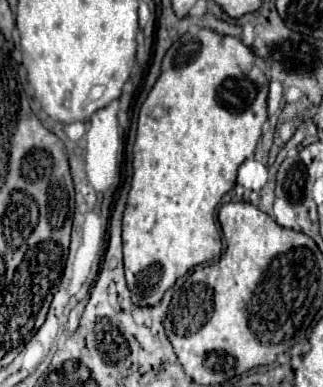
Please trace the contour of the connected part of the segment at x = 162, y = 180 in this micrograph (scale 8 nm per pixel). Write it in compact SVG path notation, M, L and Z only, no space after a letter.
M191 29L189 33L185 33L181 39L177 39L169 51L163 57L161 63L161 75L157 79L157 83L153 85L153 89L149 91L141 111L139 111L139 127L137 127L137 141L133 145L133 179L131 179L131 191L127 197L127 205L125 205L125 213L123 213L123 263L125 263L125 279L127 279L127 287L131 291L131 301L139 307L155 307L155 303L161 303L165 291L169 287L175 285L175 281L179 277L183 277L191 267L201 265L205 261L217 259L221 255L221 237L219 237L219 229L216 223L216 208L220 205L223 195L235 185L235 177L237 177L237 169L239 165L247 159L253 157L257 141L261 139L261 127L267 121L267 87L269 87L269 79L267 75L257 67L257 63L253 63L253 51L247 49L243 43L239 43L233 37L219 37L215 31L211 29Z

